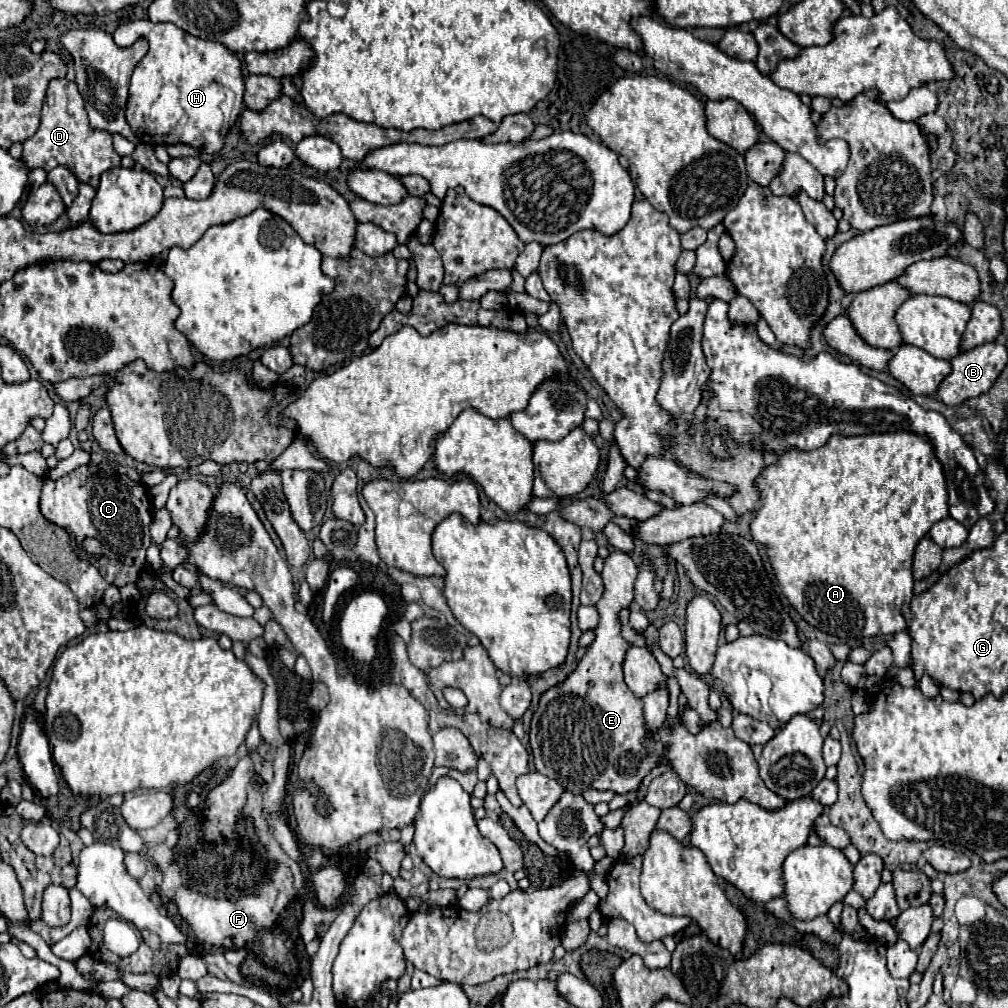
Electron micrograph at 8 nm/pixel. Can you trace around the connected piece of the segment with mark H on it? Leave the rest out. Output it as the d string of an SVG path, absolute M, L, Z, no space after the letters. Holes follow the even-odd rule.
M149 19L129 21L113 33L119 47L131 47L141 37L149 41L149 51L137 63L131 77L125 109L129 127L147 145L187 143L197 151L217 153L224 146L223 126L232 127L244 107L241 61L225 45L197 39L173 23L153 23ZM227 91L232 91L236 100L231 110L223 111L220 105ZM223 112L231 112L229 124Z

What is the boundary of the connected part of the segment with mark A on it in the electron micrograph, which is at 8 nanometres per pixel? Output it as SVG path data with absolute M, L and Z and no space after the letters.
M879 433L879 435L859 435L859 437L843 437L843 435L831 435L829 441L813 451L787 451L779 457L775 465L769 465L763 469L763 473L755 479L755 487L759 491L761 509L757 509L755 517L751 519L751 537L753 541L761 543L765 547L765 555L773 567L773 573L777 577L777 583L787 597L787 601L797 609L797 613L813 627L835 635L835 637L857 637L857 621L861 619L861 635L873 637L873 635L889 635L893 631L907 631L907 619L903 617L901 609L907 605L913 597L913 551L921 537L925 537L937 521L943 517L949 517L947 509L947 489L945 489L945 477L943 467L939 465L931 443L925 437L919 437L915 433Z

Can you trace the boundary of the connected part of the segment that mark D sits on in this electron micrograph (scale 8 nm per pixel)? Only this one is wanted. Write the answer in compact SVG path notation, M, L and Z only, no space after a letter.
M53 79L47 89L47 97L43 103L43 117L37 133L23 143L23 161L29 169L45 169L51 171L55 165L67 167L79 183L89 183L97 189L99 175L111 167L121 165L121 157L113 149L113 141L109 133L91 129L87 125L87 113L83 105L83 97L75 85L75 81Z

